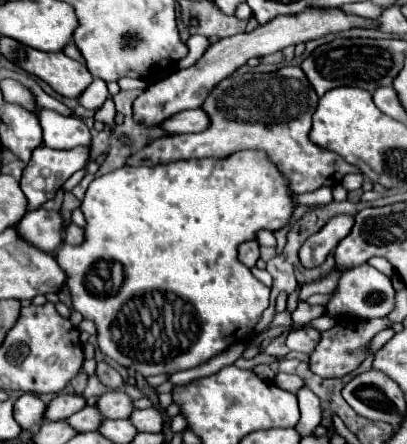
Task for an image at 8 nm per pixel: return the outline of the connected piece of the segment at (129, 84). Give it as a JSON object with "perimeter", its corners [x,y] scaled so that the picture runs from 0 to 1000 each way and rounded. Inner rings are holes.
{"perimeter":[[[305,173],[290,182],[297,203],[359,200],[364,187],[354,178],[324,178]]]}

